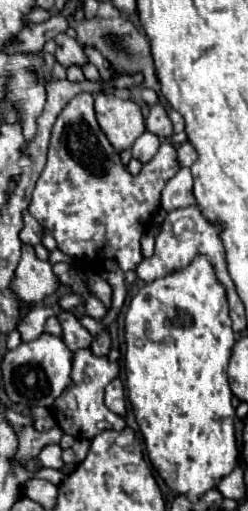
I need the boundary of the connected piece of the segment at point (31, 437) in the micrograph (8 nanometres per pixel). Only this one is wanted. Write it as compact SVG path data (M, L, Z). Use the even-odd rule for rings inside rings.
M31 425L23 427L19 431L19 451L17 451L17 461L25 463L25 459L29 457L37 457L37 453L41 451L41 447L49 445L49 443L59 443L63 431L59 427L53 427L47 433L39 433L35 431Z

